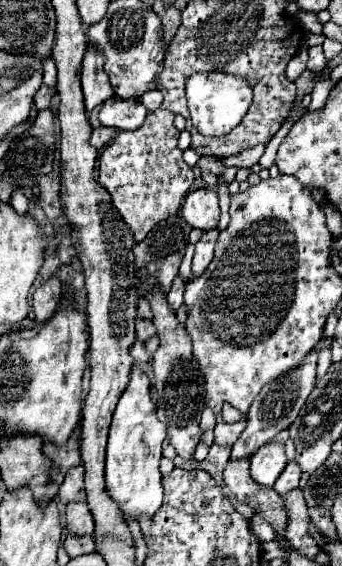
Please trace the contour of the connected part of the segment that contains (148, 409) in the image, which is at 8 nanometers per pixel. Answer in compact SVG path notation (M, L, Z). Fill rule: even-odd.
M132 371L130 373L130 383L126 391L122 393L112 425L110 425L110 435L108 435L108 447L106 447L106 493L112 501L120 505L120 513L124 515L124 521L134 519L138 521L142 515L152 517L160 505L162 505L162 473L158 471L158 463L162 457L162 441L166 439L166 425L158 421L156 417L156 405L150 399L150 379L142 371Z

